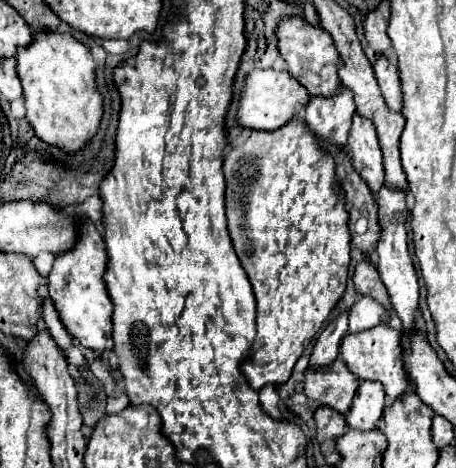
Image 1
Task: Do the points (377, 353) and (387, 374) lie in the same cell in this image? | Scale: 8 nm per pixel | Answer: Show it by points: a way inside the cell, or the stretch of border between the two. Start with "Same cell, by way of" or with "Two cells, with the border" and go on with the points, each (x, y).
Same cell, by way of (384, 364)

